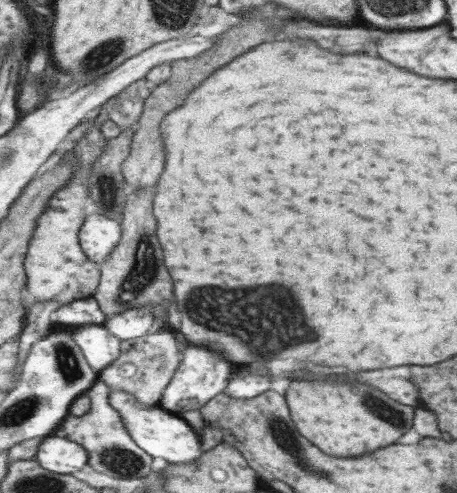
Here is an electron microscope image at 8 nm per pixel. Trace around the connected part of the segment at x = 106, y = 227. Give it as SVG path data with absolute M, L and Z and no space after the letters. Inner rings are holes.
M93 213L85 217L79 233L80 246L92 262L102 263L120 239L120 226L113 219Z

